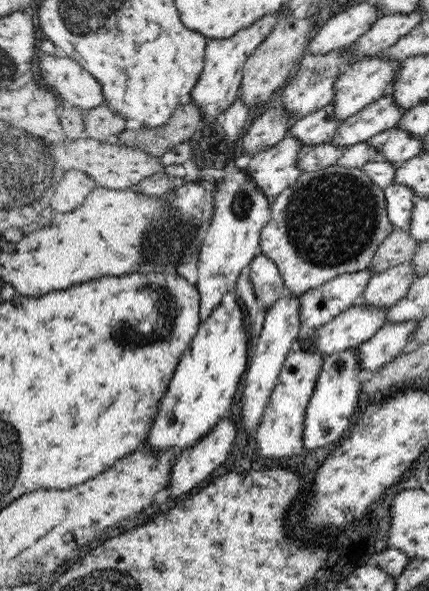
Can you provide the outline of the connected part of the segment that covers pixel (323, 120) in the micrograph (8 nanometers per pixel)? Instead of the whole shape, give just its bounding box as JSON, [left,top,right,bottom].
[288,104,340,148]

